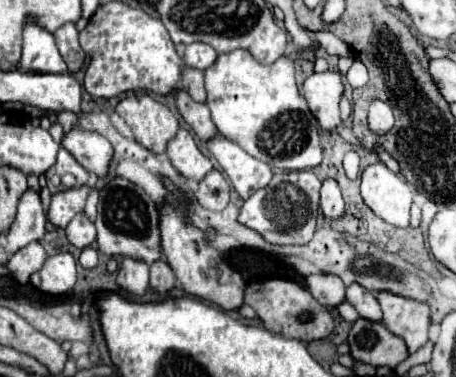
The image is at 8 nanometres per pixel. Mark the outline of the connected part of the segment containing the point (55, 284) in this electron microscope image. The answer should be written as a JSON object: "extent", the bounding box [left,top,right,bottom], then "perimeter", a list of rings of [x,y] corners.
{"extent":[31,252,77,296],"perimeter":[[[67,252],[49,256],[43,268],[31,276],[31,284],[53,296],[67,294],[73,288],[75,280],[77,280],[75,258]]]}

